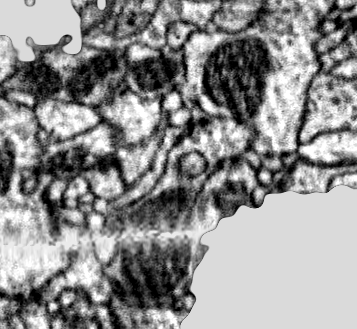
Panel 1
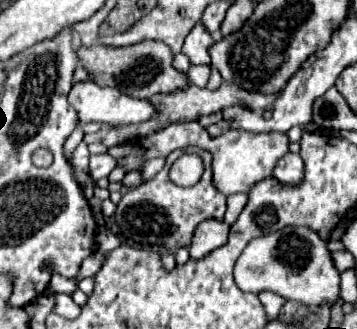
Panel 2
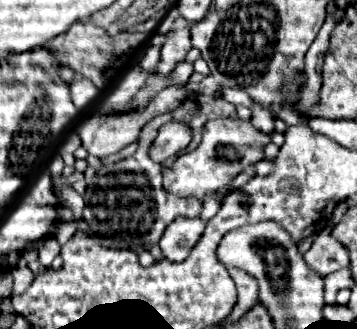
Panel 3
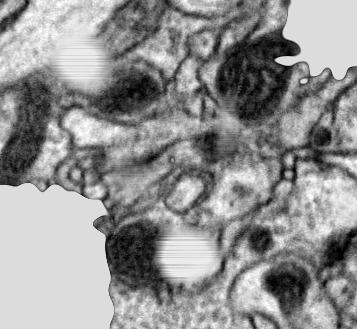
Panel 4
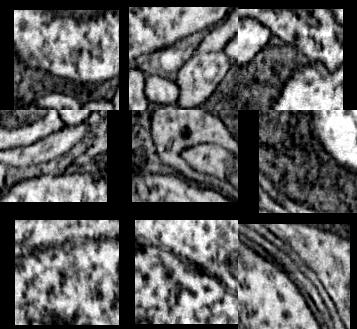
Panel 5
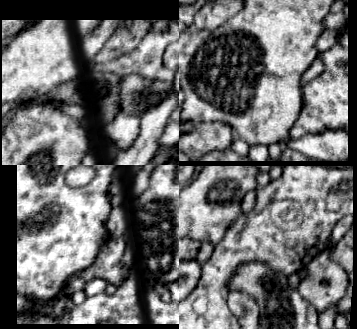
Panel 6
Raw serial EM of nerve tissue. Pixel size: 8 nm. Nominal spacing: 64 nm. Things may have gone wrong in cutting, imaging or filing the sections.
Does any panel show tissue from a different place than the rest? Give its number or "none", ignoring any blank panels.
5

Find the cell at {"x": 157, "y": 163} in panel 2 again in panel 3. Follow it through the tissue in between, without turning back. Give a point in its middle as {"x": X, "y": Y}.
{"x": 118, "y": 157}

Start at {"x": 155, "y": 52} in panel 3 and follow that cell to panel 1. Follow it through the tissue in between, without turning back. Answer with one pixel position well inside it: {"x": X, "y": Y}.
{"x": 135, "y": 118}

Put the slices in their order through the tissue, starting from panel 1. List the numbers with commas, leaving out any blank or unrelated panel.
1, 6, 3, 4, 2

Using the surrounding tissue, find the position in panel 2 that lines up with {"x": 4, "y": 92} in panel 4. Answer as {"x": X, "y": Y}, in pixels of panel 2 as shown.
{"x": 10, "y": 67}

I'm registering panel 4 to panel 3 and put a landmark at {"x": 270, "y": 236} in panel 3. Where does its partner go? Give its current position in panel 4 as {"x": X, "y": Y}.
{"x": 286, "y": 273}

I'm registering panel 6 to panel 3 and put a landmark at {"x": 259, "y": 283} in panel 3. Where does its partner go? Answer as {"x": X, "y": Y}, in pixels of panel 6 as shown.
{"x": 256, "y": 313}

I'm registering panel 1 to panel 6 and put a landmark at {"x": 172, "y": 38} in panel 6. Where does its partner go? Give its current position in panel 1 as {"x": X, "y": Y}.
{"x": 176, "y": 16}

